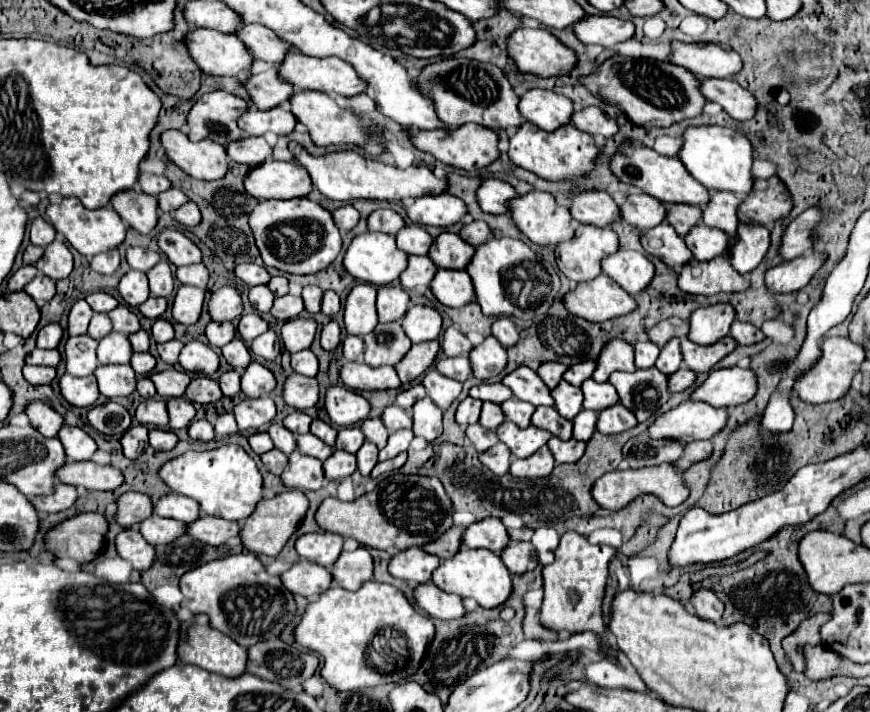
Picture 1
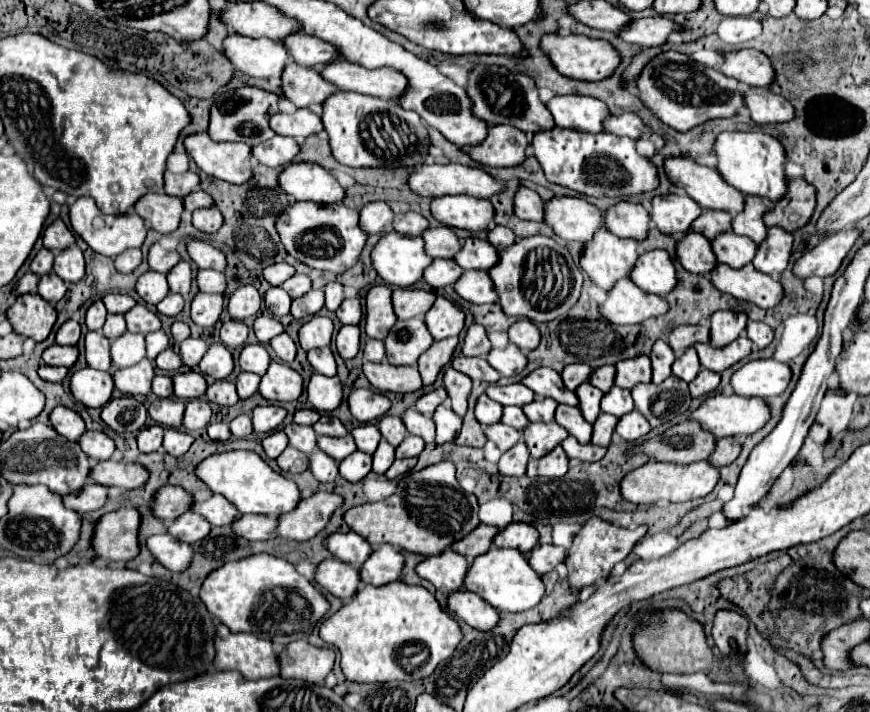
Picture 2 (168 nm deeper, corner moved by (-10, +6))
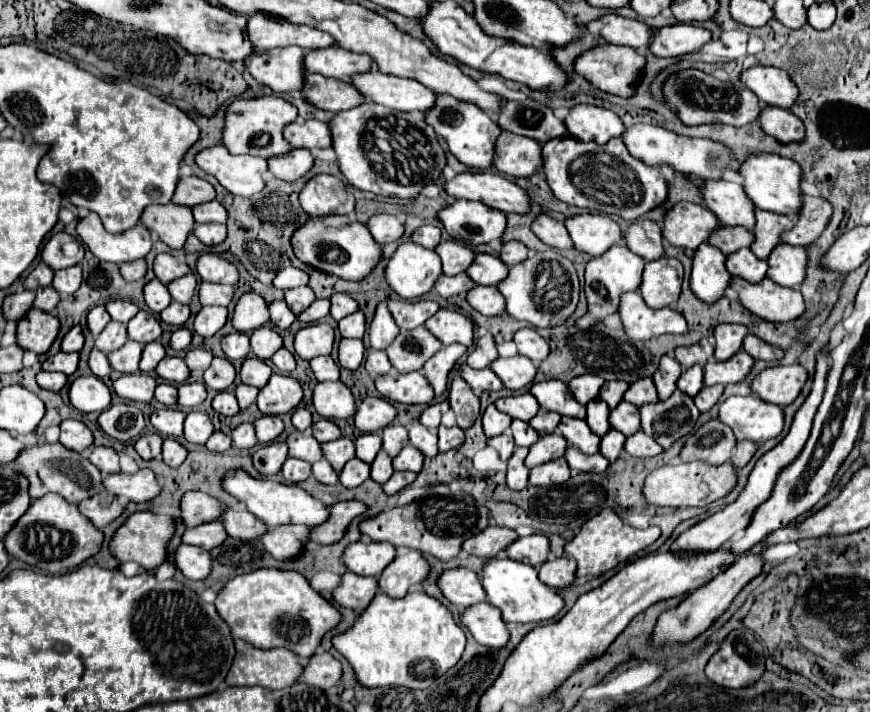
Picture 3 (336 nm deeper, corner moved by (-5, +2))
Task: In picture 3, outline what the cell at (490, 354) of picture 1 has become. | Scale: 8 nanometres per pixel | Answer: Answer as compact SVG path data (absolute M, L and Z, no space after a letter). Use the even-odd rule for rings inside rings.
M525 356L497 358L491 364L491 370L501 378L505 388L509 390L521 390L523 386L531 384L537 374L537 366Z

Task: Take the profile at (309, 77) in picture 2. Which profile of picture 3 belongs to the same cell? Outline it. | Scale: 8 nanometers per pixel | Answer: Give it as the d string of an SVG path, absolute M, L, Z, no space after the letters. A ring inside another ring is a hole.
M305 58L303 68L305 68L305 90L303 90L303 94L313 106L317 106L321 110L339 112L339 110L351 110L351 108L365 102L363 94L359 94L359 90L351 82L325 78L321 74L307 72Z

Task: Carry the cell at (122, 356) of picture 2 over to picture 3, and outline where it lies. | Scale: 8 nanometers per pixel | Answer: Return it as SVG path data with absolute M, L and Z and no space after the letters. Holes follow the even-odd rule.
M129 340L123 348L115 350L113 354L109 354L111 368L117 370L117 372L121 372L121 374L133 374L133 372L139 372L141 350L143 350L143 344L135 342L135 340Z

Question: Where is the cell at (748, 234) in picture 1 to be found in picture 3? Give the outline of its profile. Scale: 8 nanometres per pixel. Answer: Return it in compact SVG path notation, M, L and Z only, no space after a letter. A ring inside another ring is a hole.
M779 244L771 252L767 262L769 262L767 276L785 288L793 288L793 286L801 286L801 282L805 280L809 256L803 246Z

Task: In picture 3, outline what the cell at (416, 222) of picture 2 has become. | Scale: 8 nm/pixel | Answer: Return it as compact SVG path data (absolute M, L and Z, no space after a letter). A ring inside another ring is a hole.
M427 224L427 226L421 226L419 230L415 230L413 236L411 236L411 240L413 240L415 244L421 244L421 246L433 250L433 248L441 242L441 230L439 230L437 226Z

